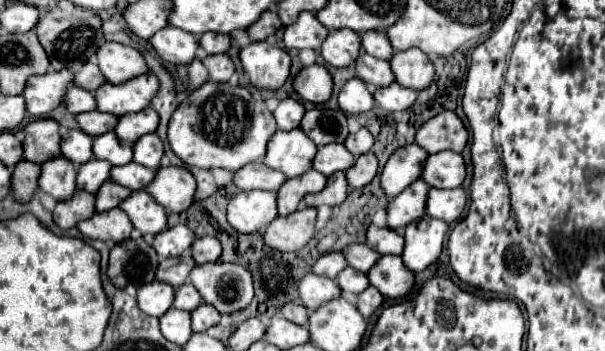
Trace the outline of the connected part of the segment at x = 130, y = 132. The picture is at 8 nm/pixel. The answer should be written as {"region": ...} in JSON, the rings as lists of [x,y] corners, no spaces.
{"region":[[[147,107],[145,111],[123,115],[115,127],[115,133],[121,141],[135,145],[135,141],[139,137],[143,137],[147,133],[155,133],[157,125],[159,125],[159,115],[151,107]]]}

